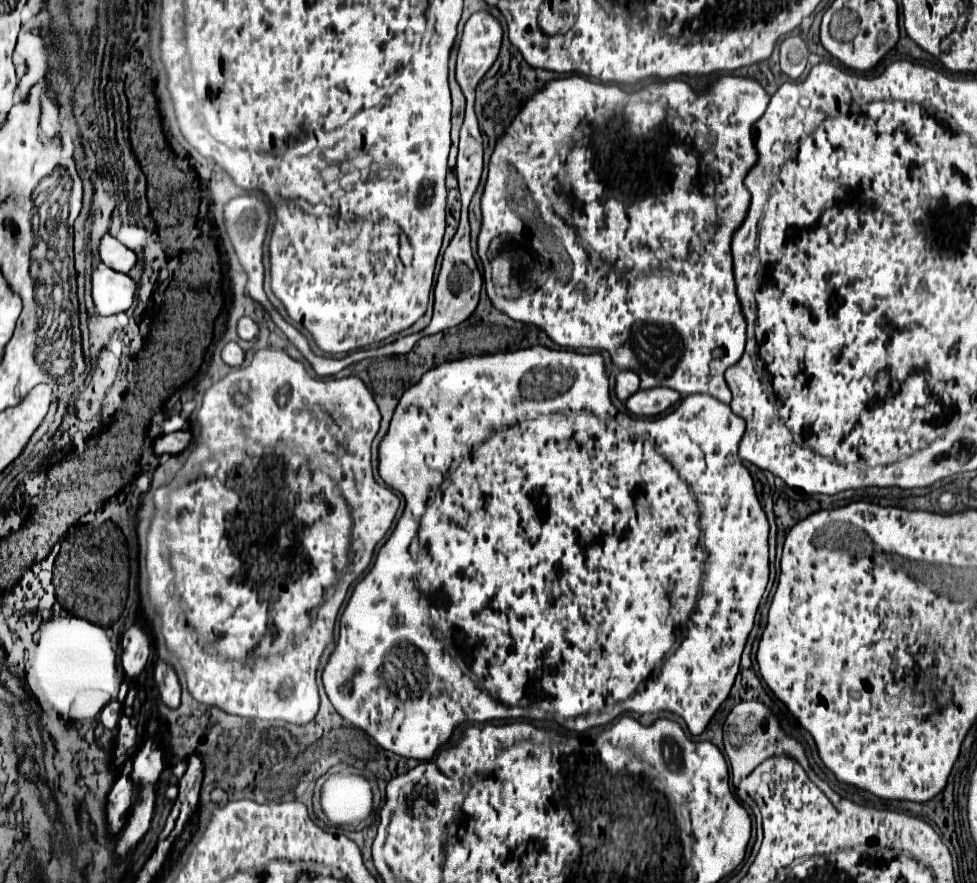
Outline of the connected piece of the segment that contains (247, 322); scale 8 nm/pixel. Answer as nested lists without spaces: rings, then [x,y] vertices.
[[[242,317],[238,321],[238,335],[240,335],[240,339],[252,339],[252,337],[256,337],[256,333],[258,333],[258,325],[256,325],[254,319]]]

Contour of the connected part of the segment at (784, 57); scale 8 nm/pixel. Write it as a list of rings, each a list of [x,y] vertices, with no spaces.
[[[796,35],[786,37],[780,45],[780,67],[782,67],[782,71],[790,79],[798,79],[806,67],[806,61],[808,61],[806,43]]]

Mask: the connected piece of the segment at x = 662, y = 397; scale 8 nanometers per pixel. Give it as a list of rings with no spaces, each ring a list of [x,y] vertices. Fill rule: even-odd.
[[[652,387],[652,389],[640,389],[636,391],[628,401],[628,411],[636,415],[660,415],[666,409],[674,407],[680,401],[680,395],[668,387]]]

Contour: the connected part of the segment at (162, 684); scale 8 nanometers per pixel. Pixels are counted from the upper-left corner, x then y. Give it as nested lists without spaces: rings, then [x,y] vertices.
[[[160,661],[160,663],[156,665],[156,671],[154,671],[154,681],[156,681],[156,685],[158,685],[160,699],[162,699],[168,707],[178,707],[178,705],[180,705],[182,687],[180,687],[178,675],[176,675],[176,671],[172,669],[172,665]]]

